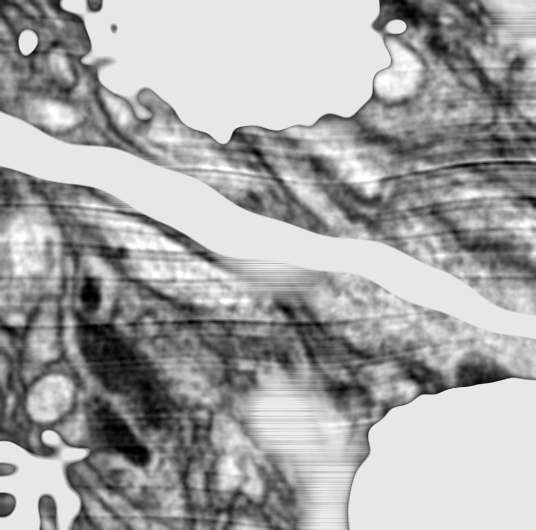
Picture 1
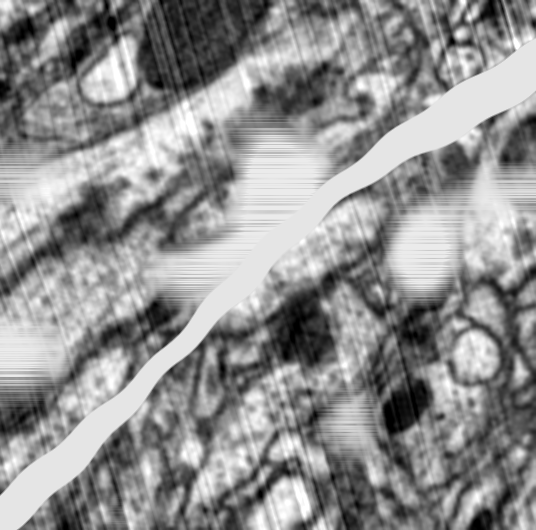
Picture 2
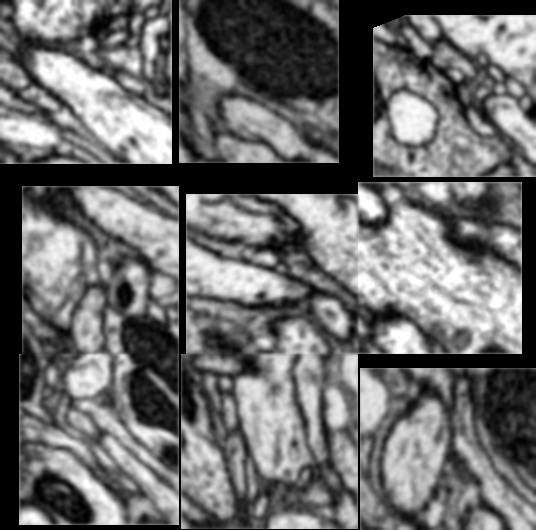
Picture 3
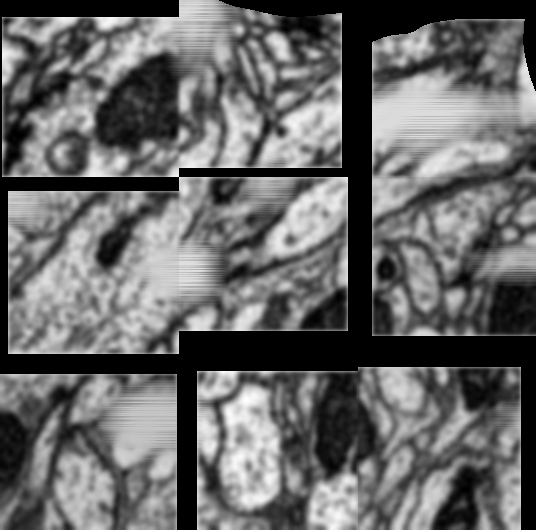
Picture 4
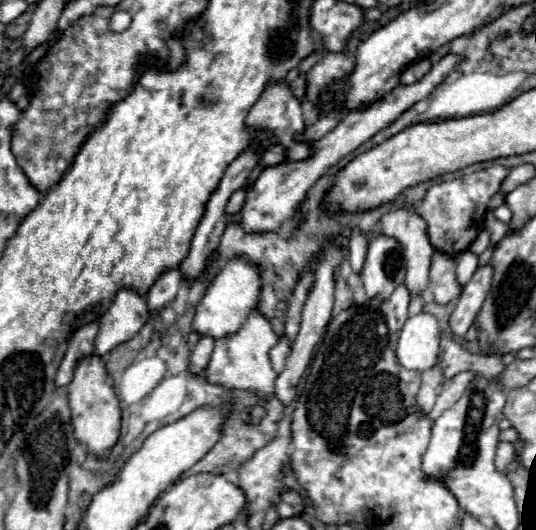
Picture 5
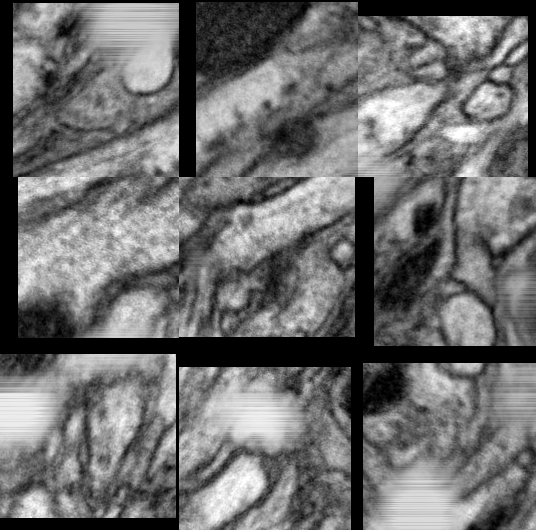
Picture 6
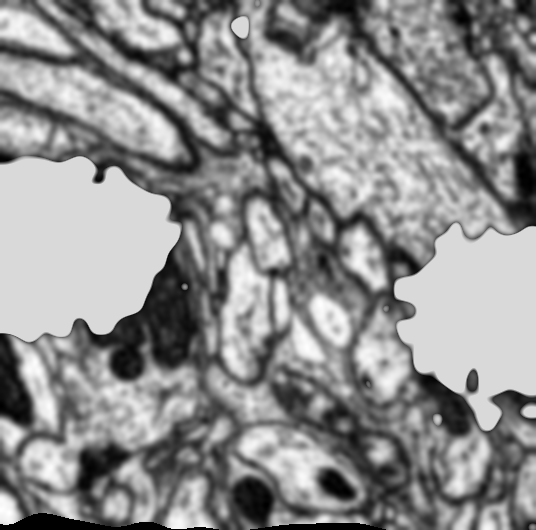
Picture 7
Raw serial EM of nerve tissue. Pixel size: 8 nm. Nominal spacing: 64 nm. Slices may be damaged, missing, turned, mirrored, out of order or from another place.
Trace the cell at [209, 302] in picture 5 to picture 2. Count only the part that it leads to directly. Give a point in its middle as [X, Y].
[246, 354]

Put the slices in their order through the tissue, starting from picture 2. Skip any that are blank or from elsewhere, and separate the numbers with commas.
2, 6, 1, 3, 4, 7, 5

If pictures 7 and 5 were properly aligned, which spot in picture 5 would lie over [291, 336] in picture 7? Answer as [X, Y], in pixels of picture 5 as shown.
[185, 391]

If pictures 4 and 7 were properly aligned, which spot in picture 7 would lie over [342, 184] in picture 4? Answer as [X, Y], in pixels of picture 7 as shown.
[122, 103]

